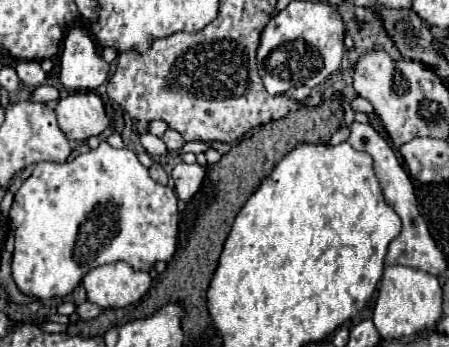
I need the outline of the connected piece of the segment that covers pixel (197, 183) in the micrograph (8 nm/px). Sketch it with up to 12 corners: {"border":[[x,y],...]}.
{"border":[[199,163],[173,167],[175,193],[189,201],[205,179]]}

